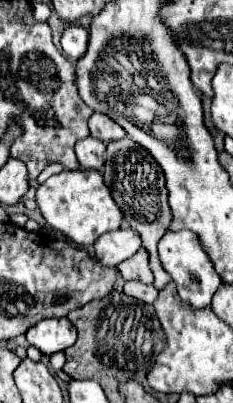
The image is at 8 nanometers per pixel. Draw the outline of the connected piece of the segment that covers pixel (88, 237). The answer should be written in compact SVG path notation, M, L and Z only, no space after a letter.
M63 170L37 188L37 206L49 226L63 232L77 246L91 246L101 234L121 226L121 210L115 204L99 170Z

